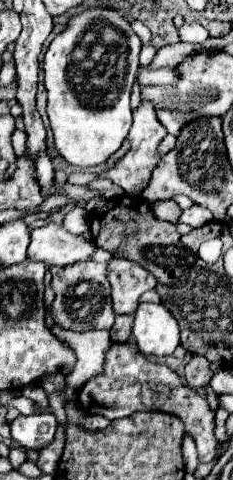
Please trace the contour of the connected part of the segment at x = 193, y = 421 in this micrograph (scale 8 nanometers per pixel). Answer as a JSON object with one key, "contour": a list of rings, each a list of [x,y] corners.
{"contour":[[[112,344],[112,348],[106,352],[104,374],[88,380],[82,386],[78,402],[86,414],[100,414],[110,420],[130,416],[136,410],[172,412],[184,420],[186,432],[190,432],[196,440],[200,462],[208,464],[214,460],[214,412],[208,408],[206,398],[200,396],[194,388],[188,388],[166,364],[148,362],[132,344]]]}

